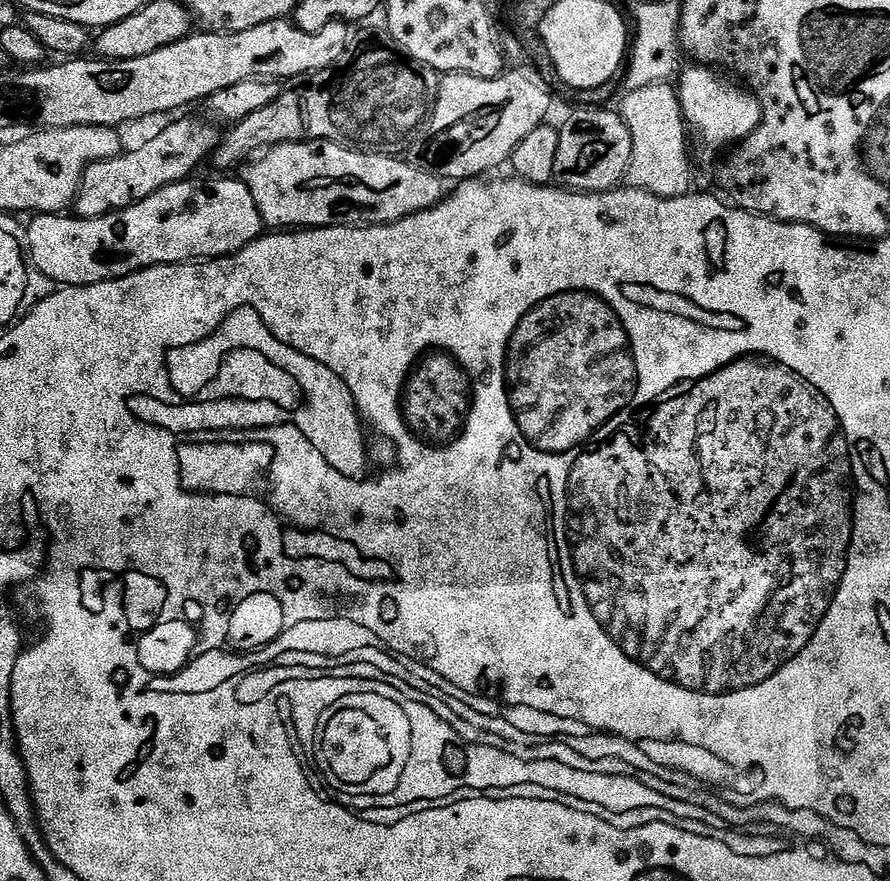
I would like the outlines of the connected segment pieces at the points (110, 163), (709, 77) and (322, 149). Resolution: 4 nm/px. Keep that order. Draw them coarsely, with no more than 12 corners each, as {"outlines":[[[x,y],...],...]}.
{"outlines":[[[181,118],[139,151],[89,164],[85,220],[189,179],[221,142]],[[711,67],[678,76],[687,127],[712,148],[760,124],[758,98]],[[333,140],[242,179],[272,230],[393,224],[445,181]]]}

